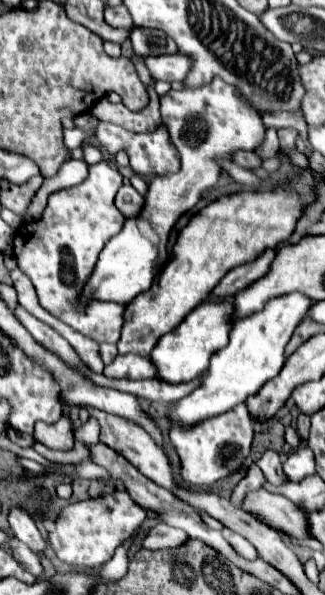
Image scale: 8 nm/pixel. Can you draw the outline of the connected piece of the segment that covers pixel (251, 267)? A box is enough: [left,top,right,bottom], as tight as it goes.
[210,248,276,298]

